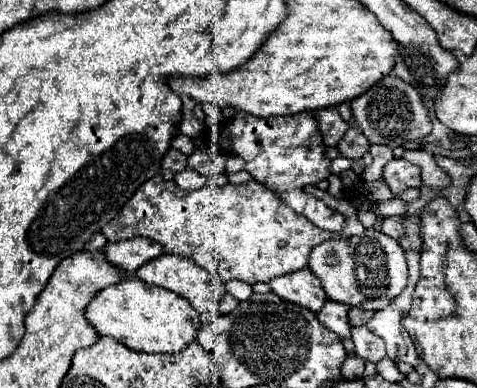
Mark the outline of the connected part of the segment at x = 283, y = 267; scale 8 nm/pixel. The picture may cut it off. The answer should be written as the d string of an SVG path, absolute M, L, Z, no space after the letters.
M154 175L142 183L134 197L120 209L114 221L108 221L100 231L112 241L150 237L162 245L164 253L188 257L194 263L218 273L224 281L238 279L244 283L268 283L278 275L286 275L308 267L310 251L326 239L360 235L362 223L356 219L356 207L348 199L334 199L328 191L308 185L304 189L322 199L330 209L346 217L342 233L330 233L310 225L306 217L294 213L286 203L278 201L278 195L258 181L242 185L204 185L196 191L184 191L174 181L164 181L162 175Z

